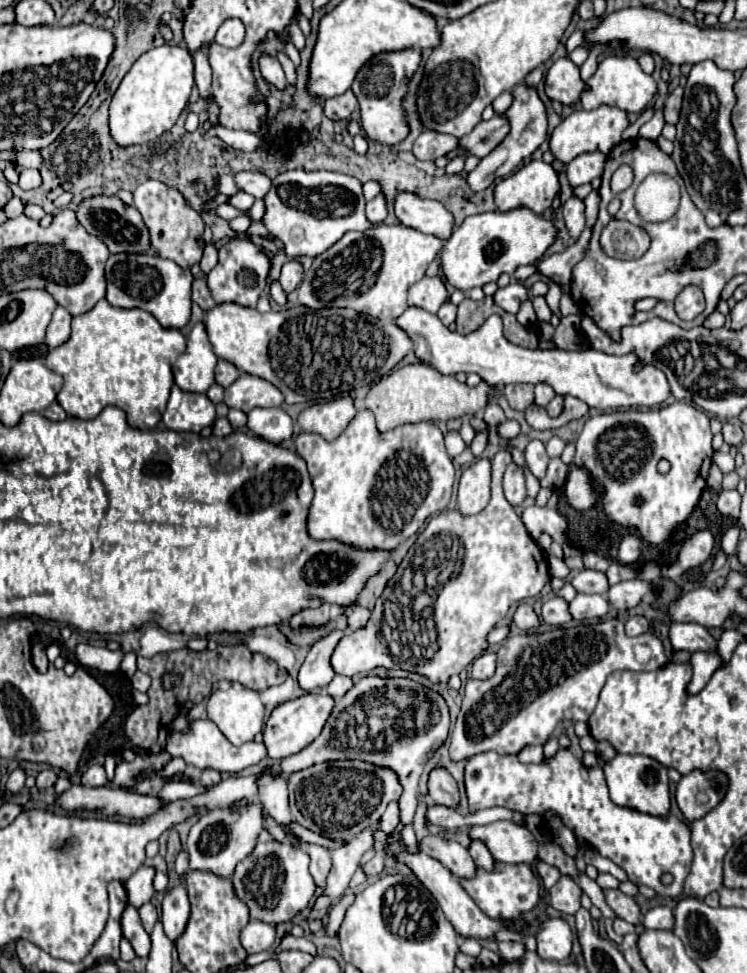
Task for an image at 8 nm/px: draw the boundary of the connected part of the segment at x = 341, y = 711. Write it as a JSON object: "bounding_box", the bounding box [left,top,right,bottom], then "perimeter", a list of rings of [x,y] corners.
{"bounding_box":[280,677,450,849],"perimeter":[[[362,677],[354,687],[334,705],[330,719],[326,721],[322,735],[302,749],[298,755],[286,757],[280,763],[280,773],[290,775],[294,771],[324,763],[330,759],[362,759],[380,767],[390,767],[398,773],[404,787],[400,799],[400,817],[404,823],[402,839],[416,849],[418,839],[414,835],[412,819],[416,811],[418,779],[426,761],[446,741],[450,727],[448,705],[440,693],[402,677]]]}

